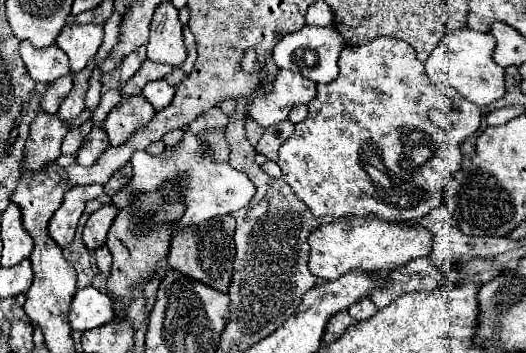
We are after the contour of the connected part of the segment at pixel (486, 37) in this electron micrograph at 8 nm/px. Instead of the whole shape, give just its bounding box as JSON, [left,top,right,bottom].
[424,29,504,107]

